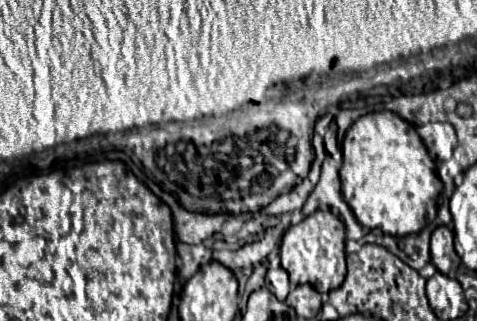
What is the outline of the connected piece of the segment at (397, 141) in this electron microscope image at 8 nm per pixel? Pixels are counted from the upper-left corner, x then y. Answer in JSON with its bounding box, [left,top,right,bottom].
[339,110,443,236]

